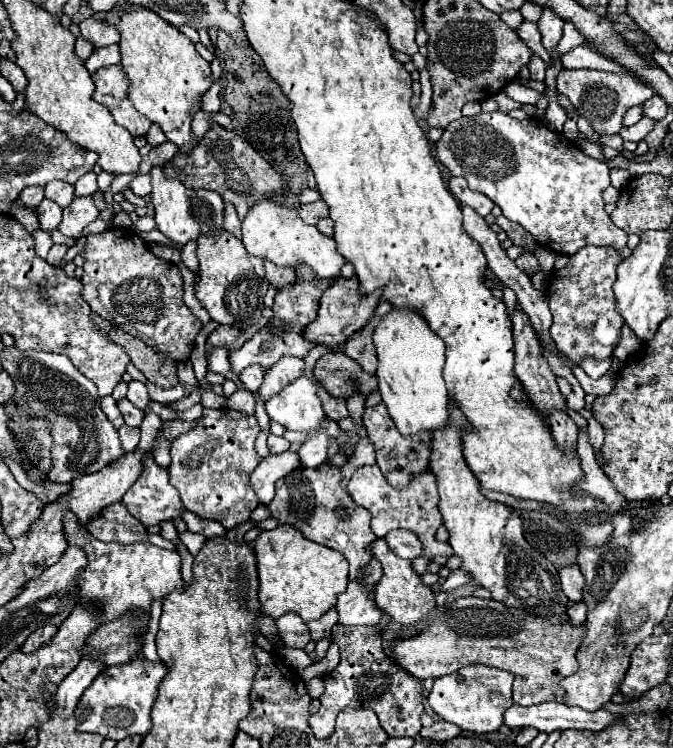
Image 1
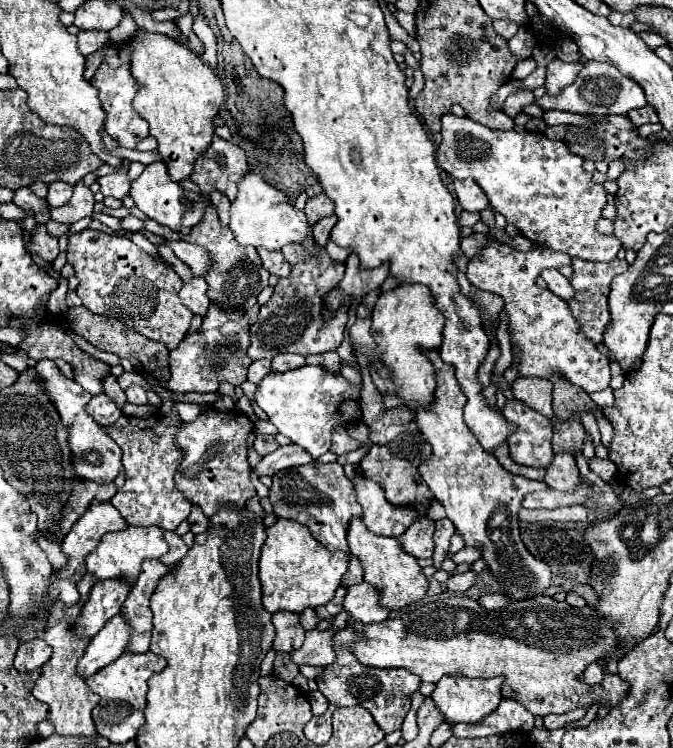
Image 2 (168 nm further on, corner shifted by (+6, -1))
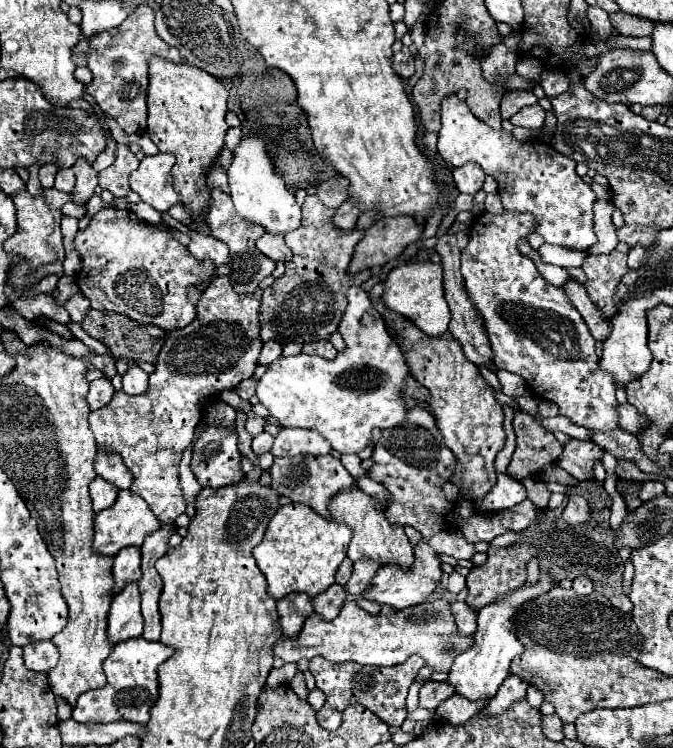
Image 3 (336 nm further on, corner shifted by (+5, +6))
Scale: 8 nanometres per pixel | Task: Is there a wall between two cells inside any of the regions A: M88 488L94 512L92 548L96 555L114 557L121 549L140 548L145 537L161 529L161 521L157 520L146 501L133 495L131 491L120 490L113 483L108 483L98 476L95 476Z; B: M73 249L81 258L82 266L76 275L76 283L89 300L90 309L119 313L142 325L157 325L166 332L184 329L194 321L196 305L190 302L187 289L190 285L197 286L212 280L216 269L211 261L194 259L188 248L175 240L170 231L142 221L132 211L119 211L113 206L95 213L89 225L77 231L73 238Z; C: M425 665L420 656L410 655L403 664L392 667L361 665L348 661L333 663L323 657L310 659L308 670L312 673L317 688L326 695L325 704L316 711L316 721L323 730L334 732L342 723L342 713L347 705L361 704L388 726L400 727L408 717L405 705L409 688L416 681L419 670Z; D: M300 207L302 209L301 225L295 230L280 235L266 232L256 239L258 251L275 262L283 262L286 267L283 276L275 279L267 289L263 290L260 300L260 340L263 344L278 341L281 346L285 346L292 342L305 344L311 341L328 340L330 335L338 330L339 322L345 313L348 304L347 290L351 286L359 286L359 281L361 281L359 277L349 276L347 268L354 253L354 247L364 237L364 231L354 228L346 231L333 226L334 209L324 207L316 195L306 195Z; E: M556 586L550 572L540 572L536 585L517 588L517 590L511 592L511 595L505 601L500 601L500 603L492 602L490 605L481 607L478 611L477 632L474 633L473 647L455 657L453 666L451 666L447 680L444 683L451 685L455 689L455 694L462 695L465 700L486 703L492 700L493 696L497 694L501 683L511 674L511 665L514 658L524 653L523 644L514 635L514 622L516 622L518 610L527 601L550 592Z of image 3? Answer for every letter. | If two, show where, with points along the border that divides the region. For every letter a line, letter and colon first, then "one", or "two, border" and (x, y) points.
A: two, border (119, 489), (115, 502), (94, 514)
B: one
C: one
D: two, border (284, 234), (284, 243), (291, 252), (289, 260), (284, 264)
E: one

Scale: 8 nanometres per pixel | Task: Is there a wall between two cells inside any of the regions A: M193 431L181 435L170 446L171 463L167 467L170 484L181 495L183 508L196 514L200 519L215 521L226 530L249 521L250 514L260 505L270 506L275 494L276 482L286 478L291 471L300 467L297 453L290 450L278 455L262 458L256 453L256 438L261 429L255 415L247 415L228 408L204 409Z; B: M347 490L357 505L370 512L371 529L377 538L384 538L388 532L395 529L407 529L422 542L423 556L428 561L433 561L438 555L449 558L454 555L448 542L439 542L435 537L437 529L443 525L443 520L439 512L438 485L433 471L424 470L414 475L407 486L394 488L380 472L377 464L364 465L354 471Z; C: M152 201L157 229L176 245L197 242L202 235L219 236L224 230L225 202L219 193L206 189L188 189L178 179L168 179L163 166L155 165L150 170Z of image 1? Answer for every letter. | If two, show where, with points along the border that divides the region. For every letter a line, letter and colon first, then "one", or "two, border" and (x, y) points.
A: two, border (263, 458), (249, 475), (249, 485), (257, 496), (259, 503)
B: one
C: one

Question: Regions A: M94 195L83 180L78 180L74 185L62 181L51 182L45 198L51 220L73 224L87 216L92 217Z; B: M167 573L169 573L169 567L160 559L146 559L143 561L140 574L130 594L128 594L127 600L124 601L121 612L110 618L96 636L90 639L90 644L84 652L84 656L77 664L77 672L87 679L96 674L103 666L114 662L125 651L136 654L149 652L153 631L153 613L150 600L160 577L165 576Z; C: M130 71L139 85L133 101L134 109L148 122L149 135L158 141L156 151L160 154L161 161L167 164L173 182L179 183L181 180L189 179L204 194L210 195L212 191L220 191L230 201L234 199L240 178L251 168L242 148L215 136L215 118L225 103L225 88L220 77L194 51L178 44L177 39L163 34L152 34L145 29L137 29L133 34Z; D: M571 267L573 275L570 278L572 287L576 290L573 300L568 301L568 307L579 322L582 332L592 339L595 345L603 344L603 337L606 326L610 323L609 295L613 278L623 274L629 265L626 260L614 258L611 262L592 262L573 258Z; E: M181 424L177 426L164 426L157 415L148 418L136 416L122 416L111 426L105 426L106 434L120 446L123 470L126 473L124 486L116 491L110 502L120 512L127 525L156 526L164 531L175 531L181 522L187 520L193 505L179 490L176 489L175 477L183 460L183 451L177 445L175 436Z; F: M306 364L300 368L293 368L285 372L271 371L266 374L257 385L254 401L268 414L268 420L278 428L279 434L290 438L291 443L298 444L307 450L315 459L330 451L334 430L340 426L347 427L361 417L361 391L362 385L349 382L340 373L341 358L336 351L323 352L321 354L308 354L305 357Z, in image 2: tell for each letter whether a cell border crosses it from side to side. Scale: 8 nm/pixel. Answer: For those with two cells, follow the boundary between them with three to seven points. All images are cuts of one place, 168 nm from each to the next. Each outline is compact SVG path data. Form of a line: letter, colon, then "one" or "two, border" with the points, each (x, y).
A: two, border (73, 185), (72, 193), (65, 203), (55, 207), (48, 207)
B: two, border (121, 610), (124, 619), (131, 626), (131, 636), (125, 648), (126, 650)
C: two, border (215, 136), (209, 146), (195, 160), (189, 179)
D: one
E: one
F: two, border (306, 364), (321, 365), (332, 372), (338, 373)

